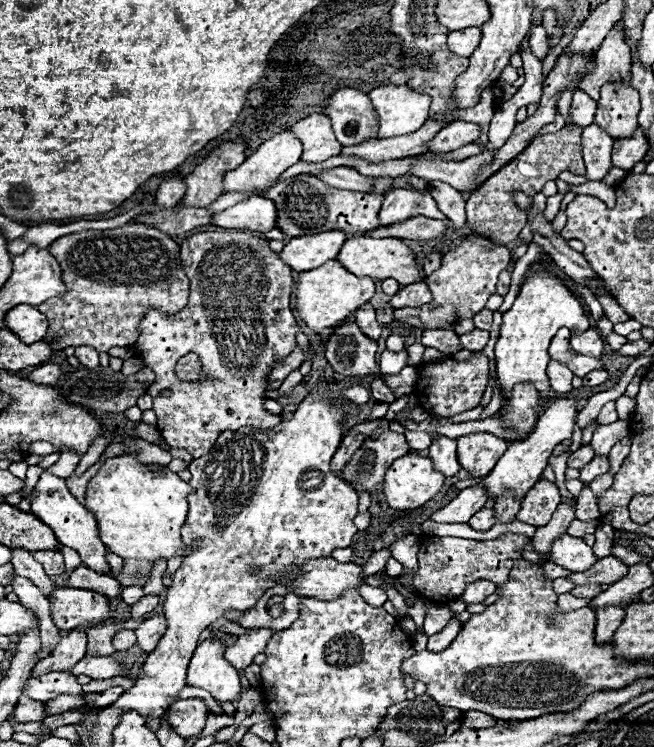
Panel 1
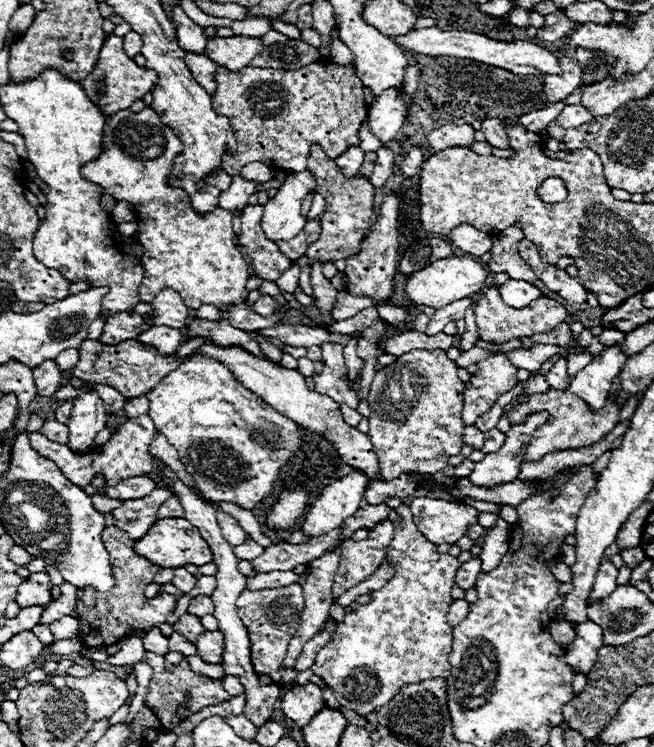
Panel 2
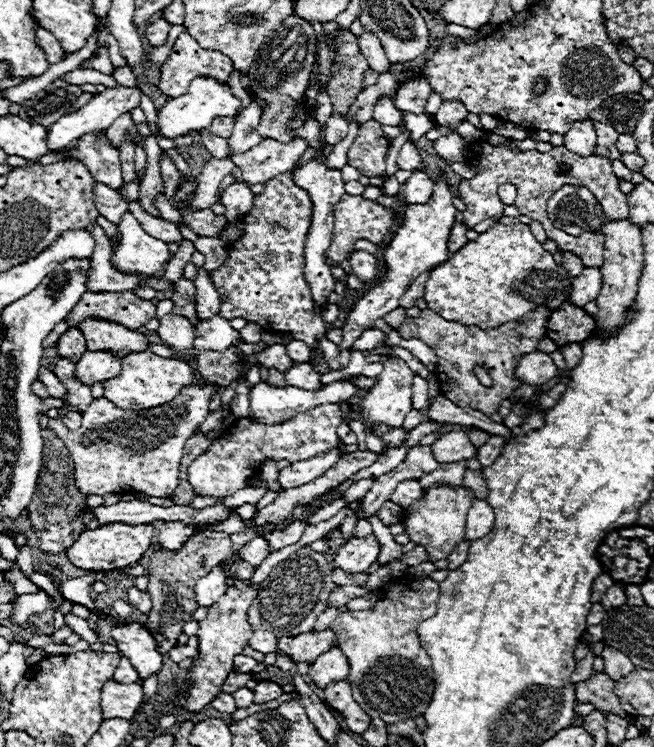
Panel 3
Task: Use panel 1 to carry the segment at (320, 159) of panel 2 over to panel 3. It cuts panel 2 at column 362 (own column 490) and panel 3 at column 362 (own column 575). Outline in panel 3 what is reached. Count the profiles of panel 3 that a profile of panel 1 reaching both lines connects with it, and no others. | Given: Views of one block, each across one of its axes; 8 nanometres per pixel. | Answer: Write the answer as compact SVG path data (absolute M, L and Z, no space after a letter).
M368 120L360 126L360 132L354 144L348 150L348 164L358 168L364 176L382 176L386 168L390 142L384 138L380 124L376 120Z

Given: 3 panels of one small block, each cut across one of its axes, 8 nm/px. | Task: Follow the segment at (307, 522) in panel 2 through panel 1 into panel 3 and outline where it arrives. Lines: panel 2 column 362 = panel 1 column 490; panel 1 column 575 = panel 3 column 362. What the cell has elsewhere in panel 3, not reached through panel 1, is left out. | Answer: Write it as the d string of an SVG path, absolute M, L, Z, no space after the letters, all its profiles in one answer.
M390 356L384 362L384 372L378 376L378 382L374 384L374 388L368 390L368 394L360 402L362 404L360 418L364 422L366 434L372 434L372 426L388 426L392 430L400 428L406 414L412 410L410 390L412 390L412 372L410 372L410 368L398 356Z

